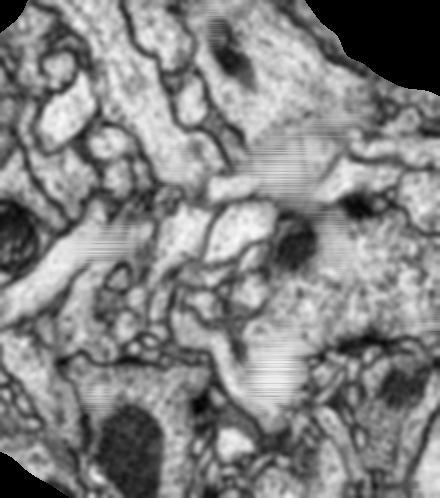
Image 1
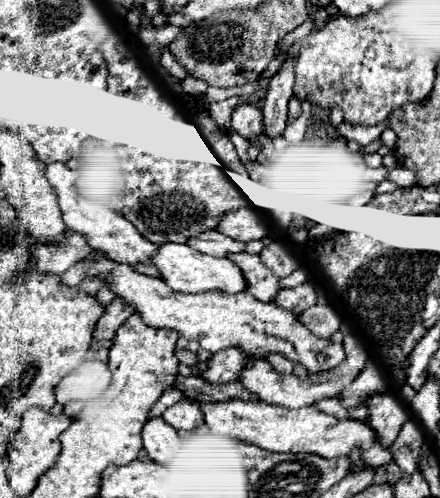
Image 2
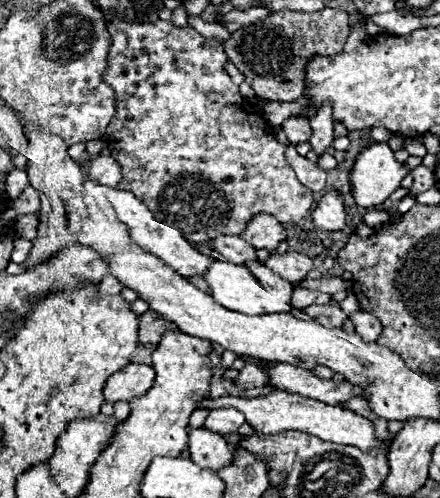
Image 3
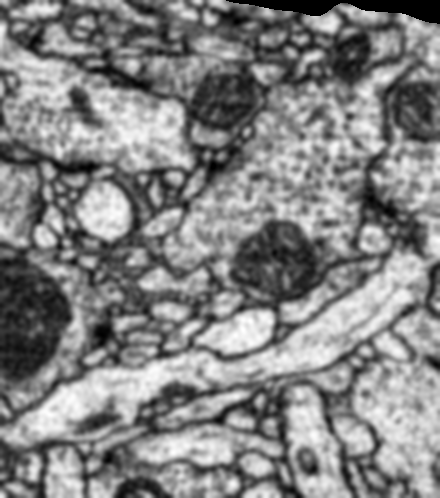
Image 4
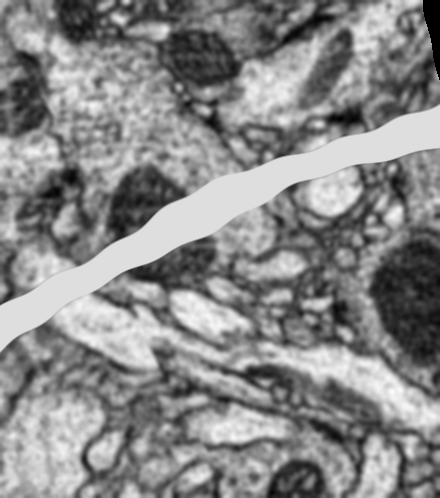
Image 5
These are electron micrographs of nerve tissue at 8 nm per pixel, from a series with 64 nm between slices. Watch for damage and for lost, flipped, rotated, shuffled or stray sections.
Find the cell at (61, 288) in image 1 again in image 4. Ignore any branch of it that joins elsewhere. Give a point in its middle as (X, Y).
(207, 445)

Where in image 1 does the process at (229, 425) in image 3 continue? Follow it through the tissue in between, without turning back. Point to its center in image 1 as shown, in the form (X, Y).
(117, 181)

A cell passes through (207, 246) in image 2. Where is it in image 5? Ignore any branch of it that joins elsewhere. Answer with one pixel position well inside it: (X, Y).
(221, 288)

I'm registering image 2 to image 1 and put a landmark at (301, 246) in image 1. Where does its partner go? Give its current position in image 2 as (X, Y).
(162, 211)

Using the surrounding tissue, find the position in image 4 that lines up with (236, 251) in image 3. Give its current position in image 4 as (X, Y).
(229, 302)

